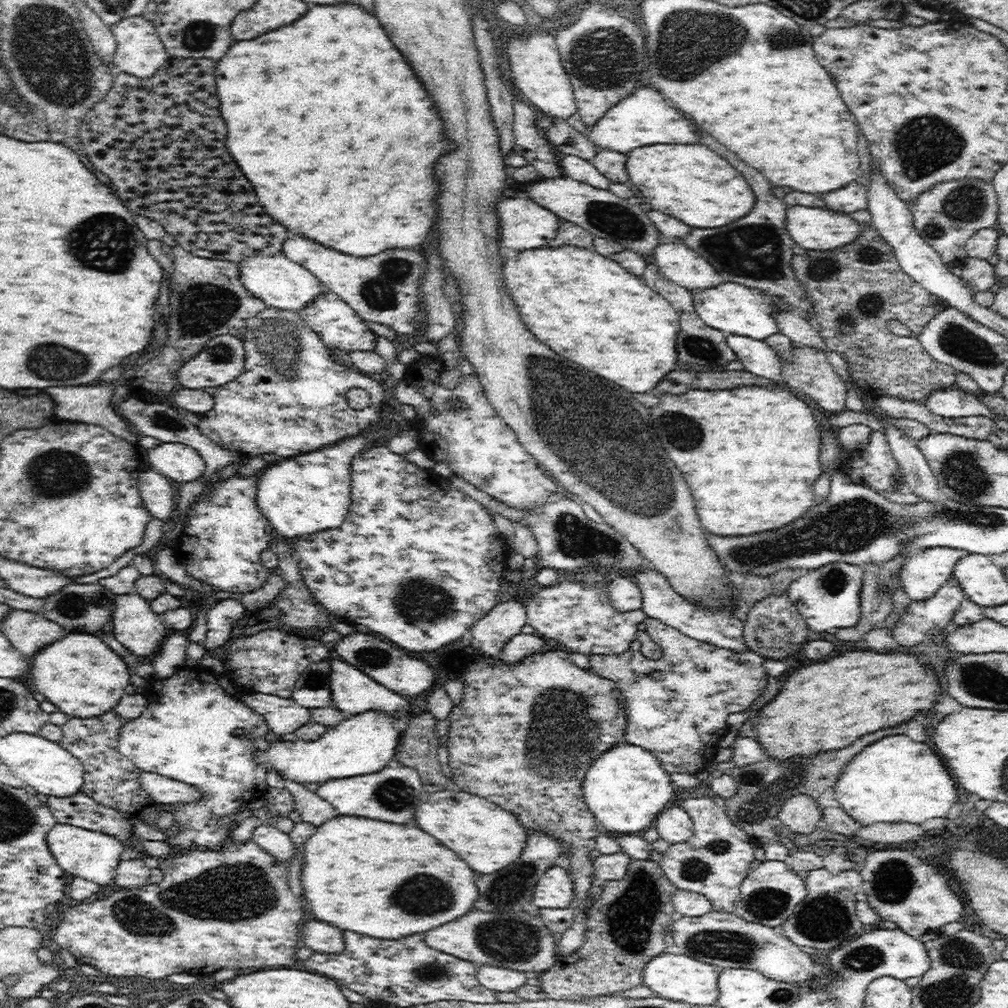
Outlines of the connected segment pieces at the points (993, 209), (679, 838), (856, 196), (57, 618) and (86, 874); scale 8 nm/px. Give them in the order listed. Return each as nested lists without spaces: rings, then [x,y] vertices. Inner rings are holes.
[[[958,178],[950,182],[940,182],[930,190],[920,193],[915,202],[906,206],[913,216],[918,234],[939,254],[949,267],[961,266],[967,254],[967,240],[980,229],[990,228],[997,223],[998,201],[993,183],[979,178]]]
[[[678,804],[660,812],[656,818],[655,827],[659,832],[659,838],[663,838],[672,845],[686,842],[693,835],[693,820],[686,809]]]
[[[850,183],[844,188],[822,194],[824,207],[832,211],[850,214],[867,208],[868,189],[864,184]]]
[[[99,582],[91,584],[70,583],[54,592],[46,599],[42,614],[65,628],[68,633],[100,633],[111,629],[111,617],[114,616],[115,595],[103,587]]]
[[[58,822],[48,832],[47,843],[56,862],[67,874],[85,878],[99,885],[113,882],[120,862],[120,854],[124,850],[124,842],[115,836]]]

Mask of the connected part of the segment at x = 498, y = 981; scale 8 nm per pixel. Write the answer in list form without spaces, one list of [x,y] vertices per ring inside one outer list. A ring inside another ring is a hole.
[[[479,966],[478,981],[488,990],[497,992],[514,991],[520,988],[528,979],[524,972],[501,968],[500,966]]]

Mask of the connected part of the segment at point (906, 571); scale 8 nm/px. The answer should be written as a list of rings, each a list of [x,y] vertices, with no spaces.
[[[950,547],[925,548],[911,553],[897,574],[899,586],[912,601],[924,603],[953,576],[955,564],[962,557],[962,549]]]

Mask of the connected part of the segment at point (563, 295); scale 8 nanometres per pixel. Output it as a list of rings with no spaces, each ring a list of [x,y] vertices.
[[[589,245],[546,246],[508,258],[504,262],[506,290],[512,294],[520,318],[542,344],[630,392],[648,392],[676,366],[676,312],[660,294],[646,286],[642,276],[626,272],[618,262],[588,248]]]

